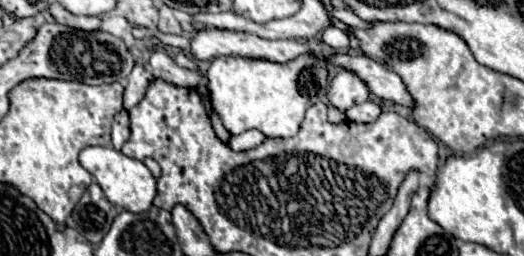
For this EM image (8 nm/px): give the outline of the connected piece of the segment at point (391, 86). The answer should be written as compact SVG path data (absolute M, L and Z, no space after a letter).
M335 54L329 58L331 64L337 64L341 68L347 68L347 70L353 70L361 80L367 82L369 90L383 98L383 100L391 100L391 102L397 102L405 108L413 108L415 102L409 94L409 90L405 90L405 84L401 82L401 78L389 70L387 66L371 60L369 56L363 56L363 54L357 54L357 56L351 56L351 54Z

